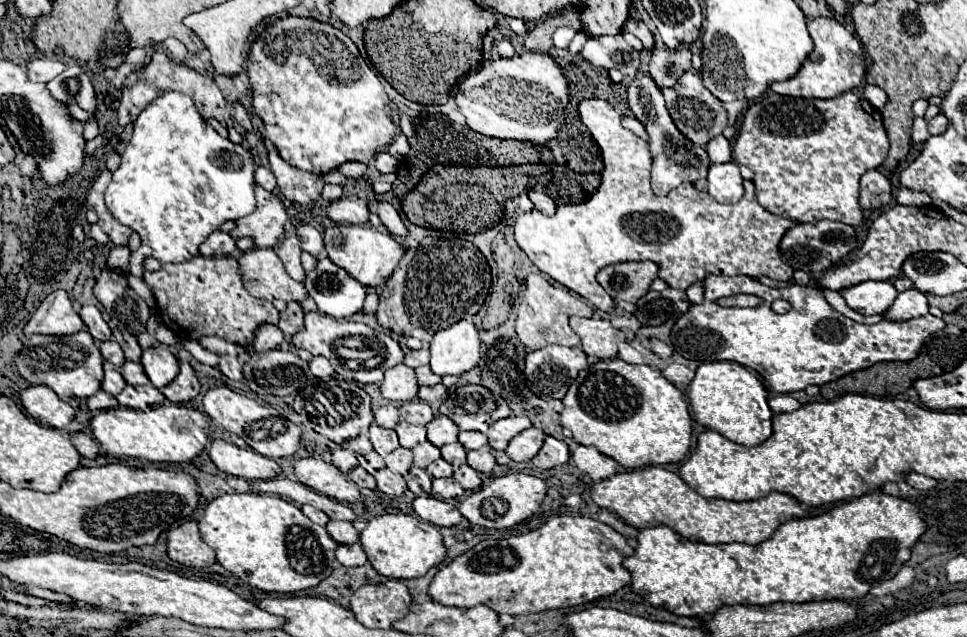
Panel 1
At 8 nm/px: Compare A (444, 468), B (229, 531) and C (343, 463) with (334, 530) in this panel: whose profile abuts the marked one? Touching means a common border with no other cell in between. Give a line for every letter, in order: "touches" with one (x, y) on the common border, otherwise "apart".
A: apart
B: touches (330, 535)
C: apart

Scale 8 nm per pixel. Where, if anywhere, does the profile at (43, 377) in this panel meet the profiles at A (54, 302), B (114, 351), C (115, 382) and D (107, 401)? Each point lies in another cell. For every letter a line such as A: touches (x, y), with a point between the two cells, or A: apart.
A: touches (55, 335)
B: touches (100, 351)
C: touches (103, 374)
D: touches (94, 393)

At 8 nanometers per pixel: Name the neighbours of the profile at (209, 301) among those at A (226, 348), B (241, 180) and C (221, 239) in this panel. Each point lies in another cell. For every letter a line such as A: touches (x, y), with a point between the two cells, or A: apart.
A: touches (218, 336)
B: touches (182, 261)
C: touches (217, 255)

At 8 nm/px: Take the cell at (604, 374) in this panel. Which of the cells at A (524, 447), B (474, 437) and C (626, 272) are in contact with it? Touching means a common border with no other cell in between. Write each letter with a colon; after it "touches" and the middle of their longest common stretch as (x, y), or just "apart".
A: apart
B: apart
C: apart

